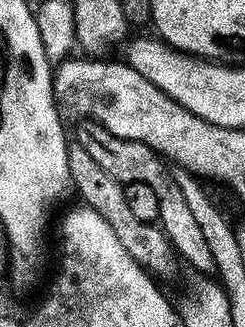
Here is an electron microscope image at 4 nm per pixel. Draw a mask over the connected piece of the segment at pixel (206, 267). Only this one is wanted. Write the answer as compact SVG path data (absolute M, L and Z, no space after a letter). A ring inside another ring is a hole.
M81 120L76 123L77 134L75 141L83 144L83 148L94 158L95 164L107 172L115 181L122 184L134 182L135 184L148 184L155 196L159 198L159 225L170 246L173 247L176 257L181 258L197 270L202 270L202 275L209 276L214 273L211 252L207 249L207 240L203 240L203 228L194 219L193 213L187 209L187 200L183 200L183 192L179 192L176 181L165 171L166 163L162 161L154 150L138 142L125 142L122 138L111 136L107 128L98 122Z

